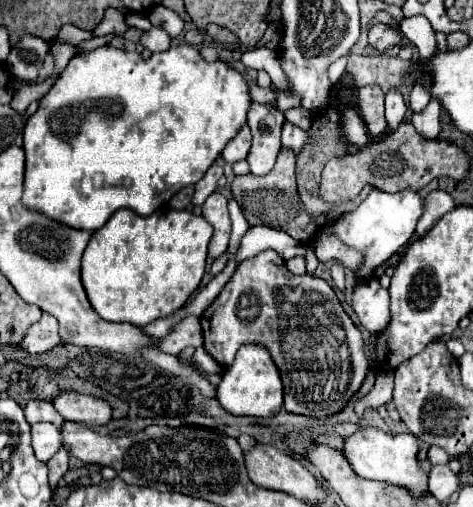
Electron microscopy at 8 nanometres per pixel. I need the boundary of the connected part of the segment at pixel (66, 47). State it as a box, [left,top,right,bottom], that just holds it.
[50,42,76,78]

